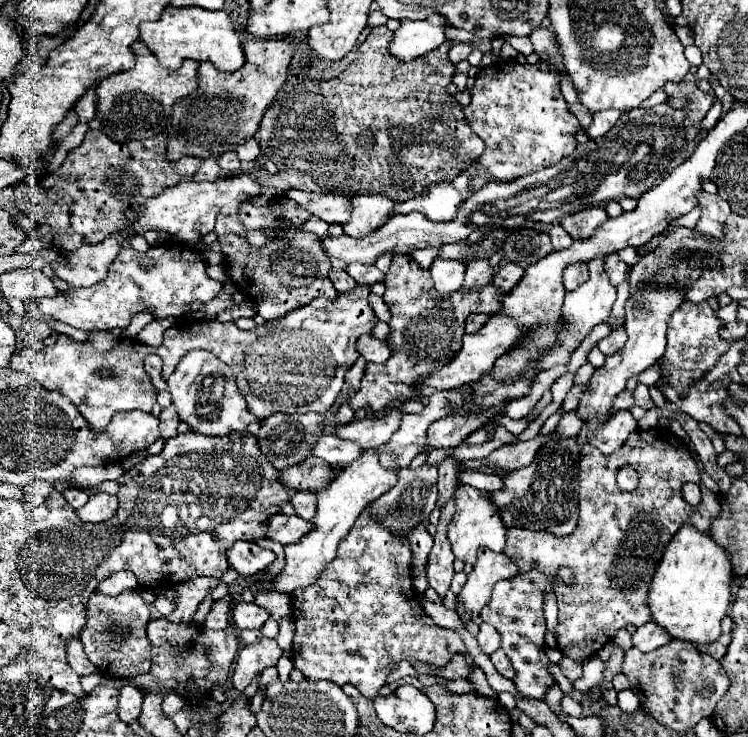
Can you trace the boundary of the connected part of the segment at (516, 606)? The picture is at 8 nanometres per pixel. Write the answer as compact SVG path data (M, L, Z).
M536 571L520 573L508 581L498 581L492 591L490 603L482 609L482 619L498 629L502 635L502 649L510 657L514 671L516 671L516 689L524 697L534 697L534 699L544 699L548 687L554 685L552 675L548 673L546 665L550 663L546 657L546 641L544 641L544 631L546 631L546 621L542 613L542 593L546 589L552 589L552 583L548 577Z

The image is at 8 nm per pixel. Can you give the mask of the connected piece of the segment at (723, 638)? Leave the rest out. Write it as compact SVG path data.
M720 635L712 645L700 645L698 649L700 649L702 653L712 655L714 659L722 659L722 657L726 655L728 645L730 645L730 635Z

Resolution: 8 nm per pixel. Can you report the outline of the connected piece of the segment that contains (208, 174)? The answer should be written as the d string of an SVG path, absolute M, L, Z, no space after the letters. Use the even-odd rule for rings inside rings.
M208 157L208 159L202 161L198 173L194 175L194 181L198 181L198 183L202 183L202 181L216 181L218 171L220 171L220 167L218 167L216 159L214 157Z

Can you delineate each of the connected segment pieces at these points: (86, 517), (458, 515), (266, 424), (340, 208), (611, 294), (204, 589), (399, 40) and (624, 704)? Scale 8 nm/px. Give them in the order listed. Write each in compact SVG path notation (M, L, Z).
M96 493L96 495L90 495L88 503L84 507L80 507L76 511L76 515L84 523L104 523L116 515L116 509L118 509L116 497L112 497L108 493Z
M460 485L454 493L454 501L456 501L456 511L454 511L454 517L448 525L446 535L448 535L448 541L452 545L456 559L474 565L476 551L480 547L488 547L488 549L500 553L504 549L504 543L506 543L506 525L500 517L496 503L490 499L490 495L484 491L478 491L470 485Z
M274 413L260 423L260 431L256 439L258 439L260 451L268 457L272 467L286 469L288 465L296 465L310 455L312 441L316 441L316 437L322 435L322 429L324 429L324 415L320 413L306 413L306 415Z
M286 191L286 199L294 201L296 205L308 209L314 217L326 221L326 223L340 223L350 217L350 197L344 195L332 195L332 193L308 193L308 191Z
M598 257L596 261L588 263L588 269L590 269L590 279L580 285L578 289L574 291L568 291L566 297L564 297L564 305L562 305L562 329L560 333L556 335L556 343L544 351L536 361L534 365L530 365L530 369L536 369L536 371L548 371L556 365L568 365L570 363L570 357L572 353L578 349L578 345L584 341L584 337L598 325L598 323L606 323L608 317L610 317L610 311L612 311L612 305L616 301L616 287L610 285L608 281L608 275L604 273L602 269L602 263L604 263L604 257Z
M194 577L188 579L180 585L174 587L176 591L176 609L174 613L170 613L166 619L172 623L190 623L190 619L194 617L198 605L202 603L202 599L218 585L218 579L210 579L210 577Z
M430 15L424 21L404 19L400 27L394 31L388 51L392 57L400 61L412 61L416 57L424 57L446 41L444 35L446 27L448 25L444 25L444 17L436 15Z
M624 689L624 691L618 691L618 707L622 709L622 711L636 711L638 709L638 699L636 699L636 695L630 691L630 689Z

